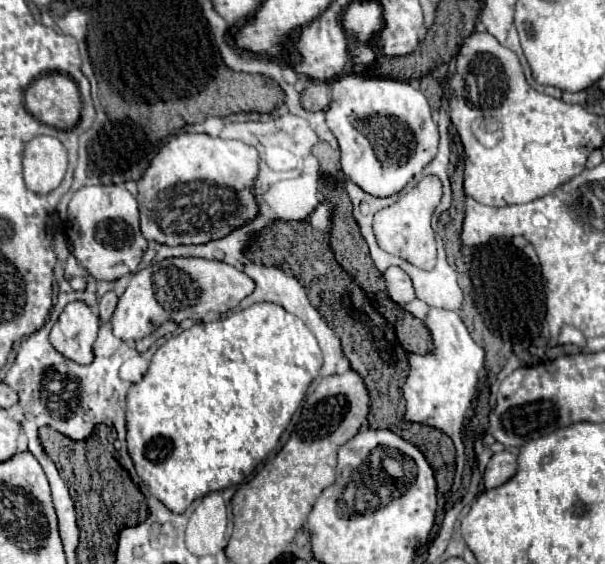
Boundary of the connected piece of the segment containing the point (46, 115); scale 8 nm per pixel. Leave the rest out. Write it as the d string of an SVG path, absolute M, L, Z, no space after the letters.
M48 74L26 88L26 108L40 122L54 128L72 128L80 118L80 94L66 74Z

